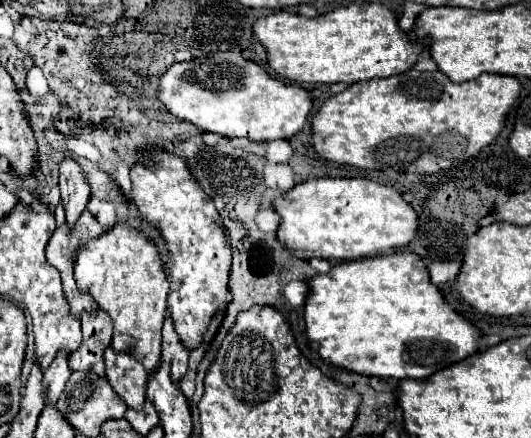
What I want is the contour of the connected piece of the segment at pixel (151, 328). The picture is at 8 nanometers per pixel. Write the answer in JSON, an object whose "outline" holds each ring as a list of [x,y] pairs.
{"outline":[[[119,221],[99,237],[87,239],[77,247],[75,281],[77,287],[89,291],[95,303],[113,319],[111,347],[115,351],[131,353],[147,371],[153,371],[153,367],[161,363],[161,327],[169,291],[169,281],[155,241],[143,231]]]}

